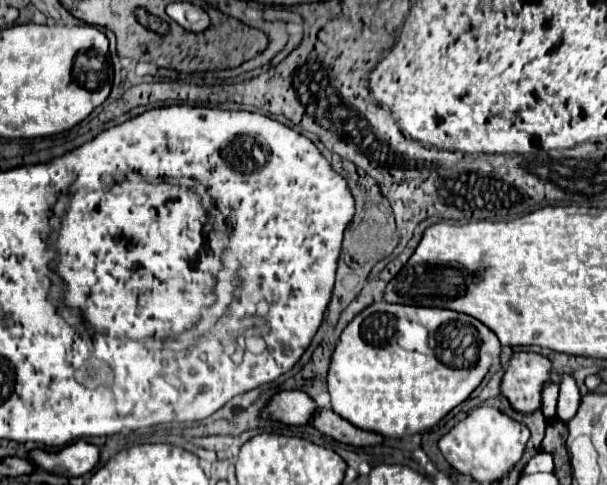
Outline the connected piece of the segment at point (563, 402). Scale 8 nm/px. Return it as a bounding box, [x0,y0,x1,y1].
[557,373,581,423]

